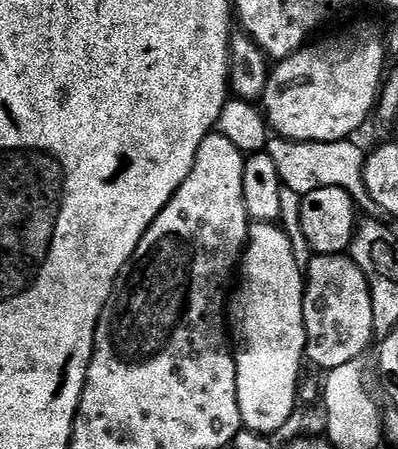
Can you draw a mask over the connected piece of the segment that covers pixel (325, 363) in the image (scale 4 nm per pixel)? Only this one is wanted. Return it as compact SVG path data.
M316 255L306 265L306 284L304 287L304 326L308 336L306 357L313 361L321 371L334 367L342 367L342 363L363 358L368 344L374 341L374 307L370 303L370 287L366 283L366 275L348 255Z

